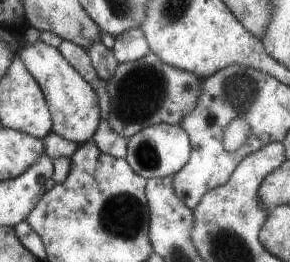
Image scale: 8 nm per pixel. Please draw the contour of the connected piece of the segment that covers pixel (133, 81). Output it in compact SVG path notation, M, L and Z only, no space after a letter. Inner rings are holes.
M153 51L139 60L118 63L115 74L105 82L110 96L108 123L127 139L149 125L179 125L200 101L204 89L204 80L200 75L169 65Z

